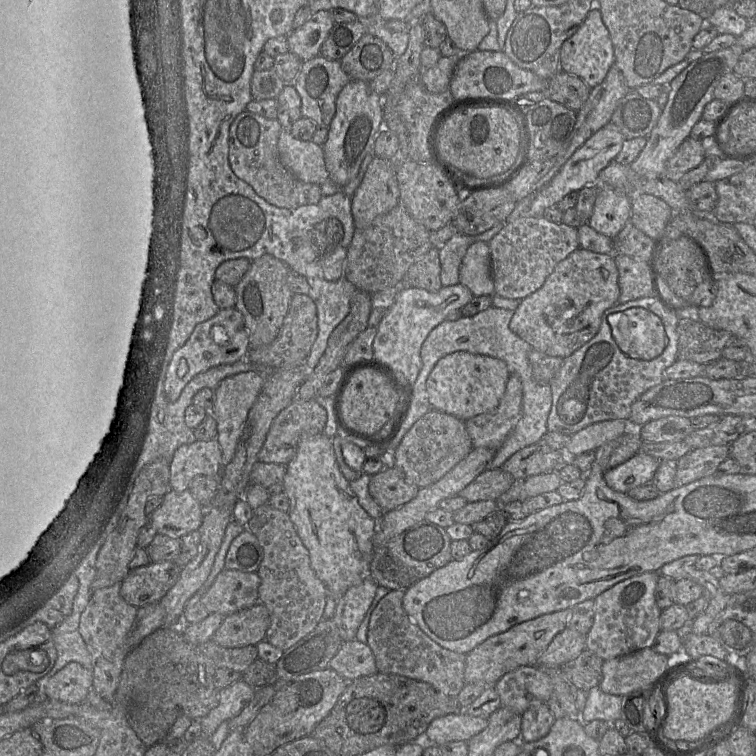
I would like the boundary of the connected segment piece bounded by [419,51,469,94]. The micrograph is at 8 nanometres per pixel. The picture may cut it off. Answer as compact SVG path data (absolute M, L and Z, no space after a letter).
M459 51L450 57L441 56L437 63L428 68L422 69L419 80L430 93L442 93L449 89L450 80L456 65L469 52Z

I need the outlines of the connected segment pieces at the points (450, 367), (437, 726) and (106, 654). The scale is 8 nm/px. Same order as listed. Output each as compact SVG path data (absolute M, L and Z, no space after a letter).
M459 351L441 358L426 381L431 409L462 421L494 410L500 403L510 374L504 361L486 355Z
M464 711L434 719L424 733L424 741L442 745L453 741L469 741L488 726L488 718L472 716Z
M116 583L110 587L93 591L79 622L79 633L92 660L92 690L107 701L114 700L124 661L131 650L128 646L128 633L138 610L123 599L120 588L121 583Z

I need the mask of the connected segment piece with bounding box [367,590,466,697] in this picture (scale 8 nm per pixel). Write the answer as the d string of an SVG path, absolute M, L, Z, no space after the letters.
M391 590L380 600L368 625L368 642L378 672L397 674L432 685L447 696L457 697L465 686L466 655L441 647L414 623L403 608L406 590Z

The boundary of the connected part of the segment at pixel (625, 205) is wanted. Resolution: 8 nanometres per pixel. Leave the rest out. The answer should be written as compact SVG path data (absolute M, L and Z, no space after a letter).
M602 186L588 224L598 233L614 239L630 221L631 198Z

